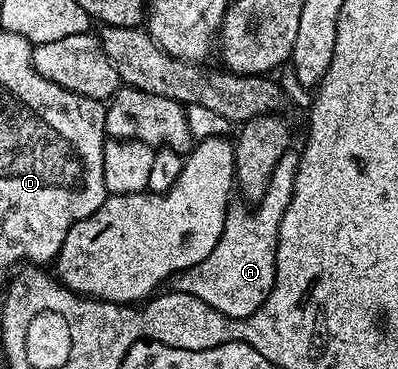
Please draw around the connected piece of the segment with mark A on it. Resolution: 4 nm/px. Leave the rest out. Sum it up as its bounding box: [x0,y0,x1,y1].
[175,171,292,317]

